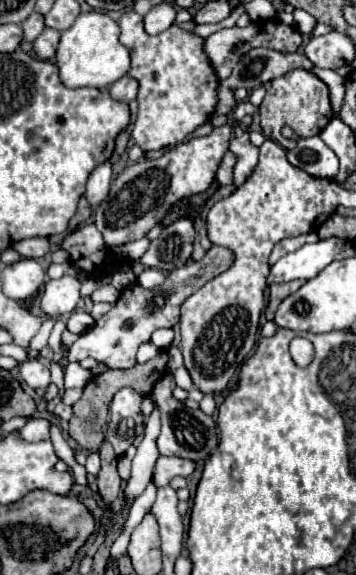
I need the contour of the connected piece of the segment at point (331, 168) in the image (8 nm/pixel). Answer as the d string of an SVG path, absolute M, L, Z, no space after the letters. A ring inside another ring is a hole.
M318 136L298 140L296 148L288 150L288 162L316 178L334 178L338 172L336 154Z

